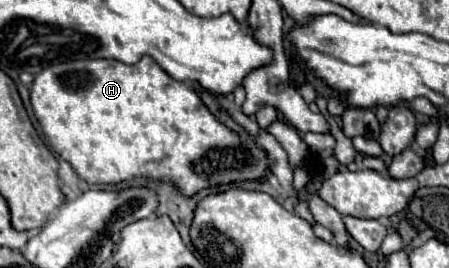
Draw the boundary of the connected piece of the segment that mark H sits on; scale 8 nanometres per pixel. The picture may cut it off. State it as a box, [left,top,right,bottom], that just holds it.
[30,56,242,198]

